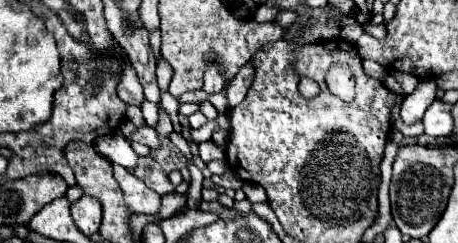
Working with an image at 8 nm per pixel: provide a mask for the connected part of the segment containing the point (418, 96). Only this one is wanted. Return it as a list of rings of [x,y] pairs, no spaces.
[[[421,79],[417,89],[411,95],[405,95],[403,107],[401,107],[401,117],[407,125],[423,119],[427,105],[431,105],[431,101],[435,101],[435,91],[437,91],[437,83],[433,79]]]

